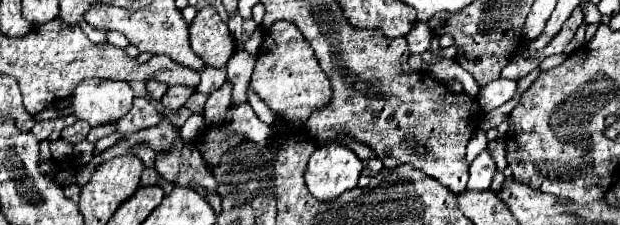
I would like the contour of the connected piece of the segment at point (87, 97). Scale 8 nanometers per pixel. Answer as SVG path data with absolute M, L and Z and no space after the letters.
M87 79L73 91L73 113L91 127L109 125L125 117L133 105L133 89L125 81Z

